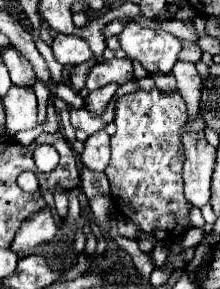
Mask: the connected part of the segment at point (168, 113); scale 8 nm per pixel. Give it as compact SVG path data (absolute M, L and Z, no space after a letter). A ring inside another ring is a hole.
M158 88L144 92L132 92L122 96L116 102L116 116L114 116L114 124L116 124L116 134L110 138L110 146L112 146L112 158L108 168L104 170L108 182L110 182L110 190L112 190L112 198L118 206L118 212L126 218L130 218L132 222L136 222L144 234L154 236L156 240L162 242L176 242L180 240L180 236L184 234L186 228L190 228L188 224L188 210L190 210L190 202L184 196L184 180L182 180L182 164L184 164L184 144L182 144L182 128L188 120L186 116L186 104L180 96L180 92L162 92Z

